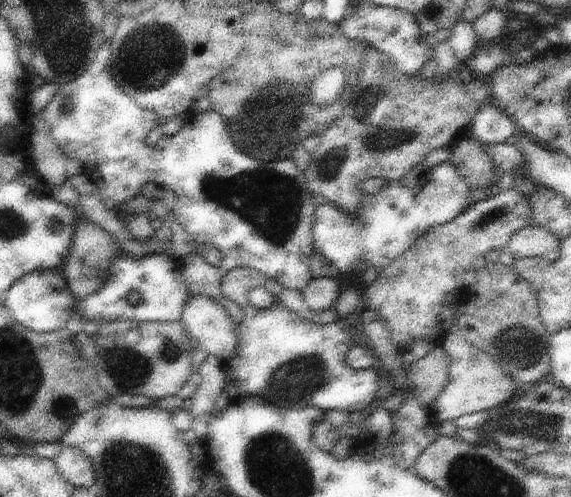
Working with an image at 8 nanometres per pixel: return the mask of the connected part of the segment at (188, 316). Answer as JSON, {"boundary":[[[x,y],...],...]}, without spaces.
{"boundary":[[[204,295],[186,301],[181,316],[197,346],[226,362],[238,348],[238,324],[224,306]]]}

